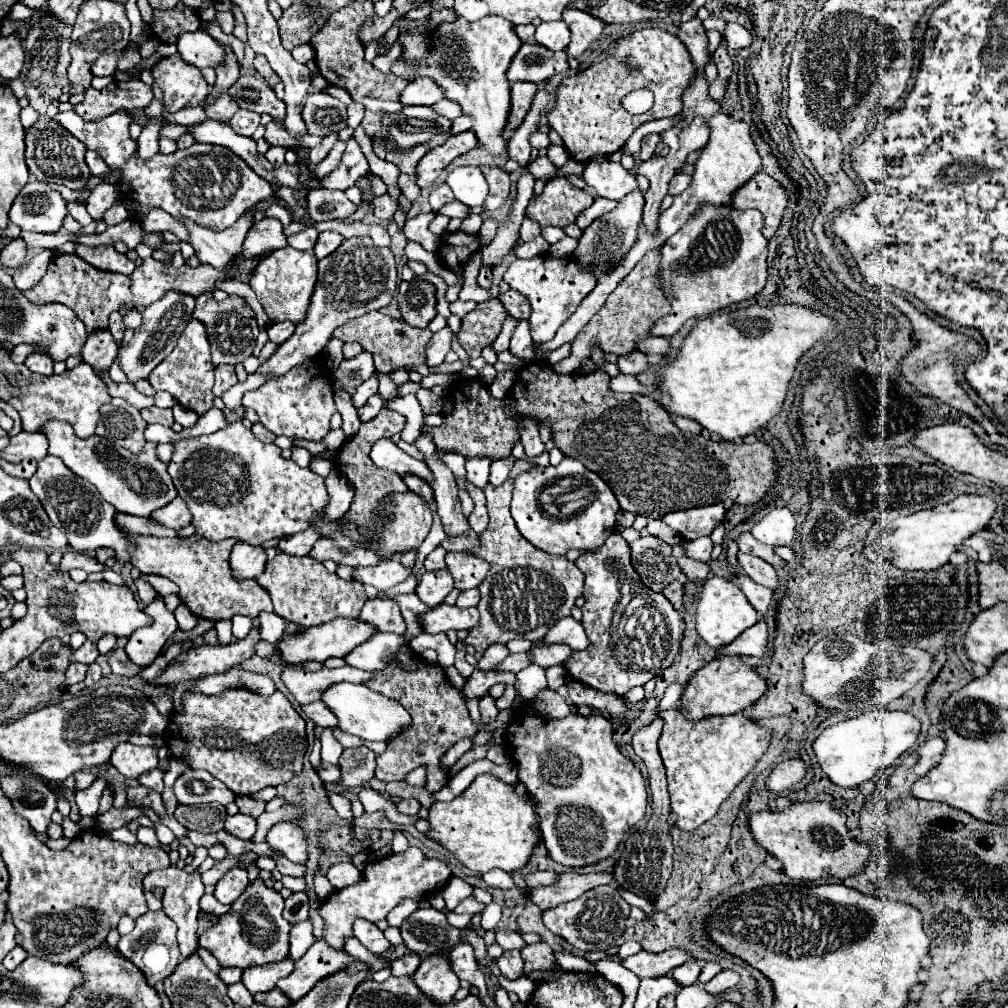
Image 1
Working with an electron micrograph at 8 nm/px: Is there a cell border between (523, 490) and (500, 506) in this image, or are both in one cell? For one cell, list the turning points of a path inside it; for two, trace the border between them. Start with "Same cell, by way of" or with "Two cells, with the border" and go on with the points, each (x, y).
Two cells, with the border (533, 466), (531, 470), (517, 475), (516, 481), (513, 483), (510, 506), (512, 518), (514, 518), (520, 534), (537, 548)

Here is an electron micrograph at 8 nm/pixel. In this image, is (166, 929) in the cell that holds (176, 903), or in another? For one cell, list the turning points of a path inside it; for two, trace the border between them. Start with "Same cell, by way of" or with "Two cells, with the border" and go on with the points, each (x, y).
Two cells, with the border (163, 910), (166, 913), (166, 916), (168, 916), (168, 918), (171, 918), (177, 924), (177, 943), (179, 946), (180, 956), (182, 960)

